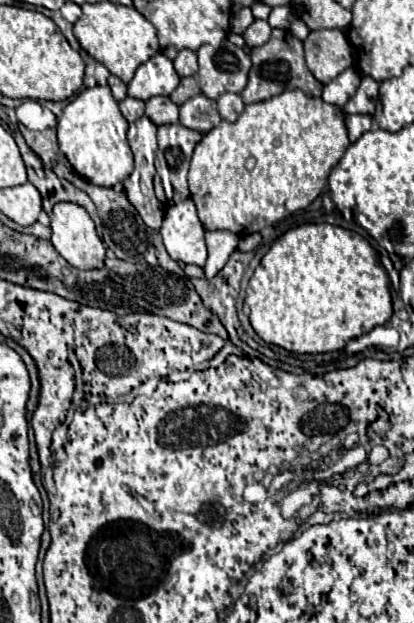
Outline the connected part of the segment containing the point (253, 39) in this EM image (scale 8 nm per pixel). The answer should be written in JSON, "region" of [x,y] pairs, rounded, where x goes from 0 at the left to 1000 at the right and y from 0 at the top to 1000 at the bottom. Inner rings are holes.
{"region":[[[614,32],[614,35],[594,45],[594,51],[585,55],[585,61],[594,64],[594,71],[599,71],[604,77],[614,77],[614,74],[628,74],[628,71],[647,67],[652,48],[657,48],[657,45],[647,42],[643,32]]]}

